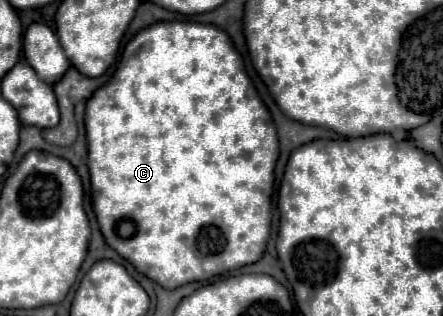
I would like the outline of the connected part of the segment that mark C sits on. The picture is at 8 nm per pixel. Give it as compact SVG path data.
M162 21L140 30L126 46L120 58L120 68L112 80L100 86L86 102L86 138L88 138L88 170L92 186L92 210L96 214L104 240L122 258L126 258L140 274L158 282L162 288L178 288L188 282L202 282L220 276L228 270L242 268L262 258L264 244L270 236L270 194L275 185L278 160L278 136L270 112L260 100L244 72L240 54L234 50L226 32L212 24Z

